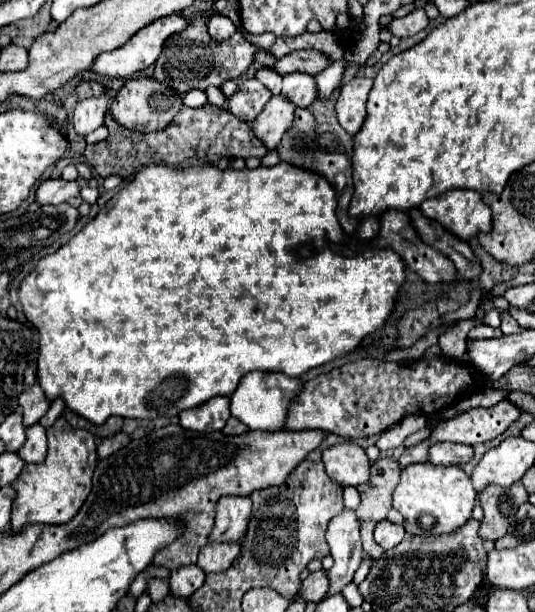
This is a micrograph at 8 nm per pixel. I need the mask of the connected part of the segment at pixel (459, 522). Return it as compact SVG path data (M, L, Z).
M432 463L408 465L402 471L400 483L394 491L394 509L404 517L404 529L408 535L430 537L456 531L462 527L474 509L476 491L472 489L472 479L460 467L444 467Z

